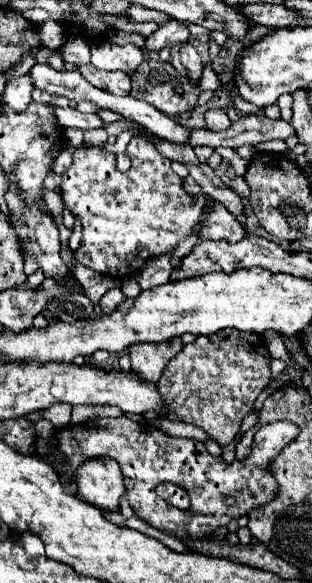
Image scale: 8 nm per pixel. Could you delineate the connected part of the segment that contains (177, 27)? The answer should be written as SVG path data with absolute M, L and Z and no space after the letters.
M170 20L146 38L146 48L160 52L164 46L174 46L184 40L188 40L188 28L178 20Z

